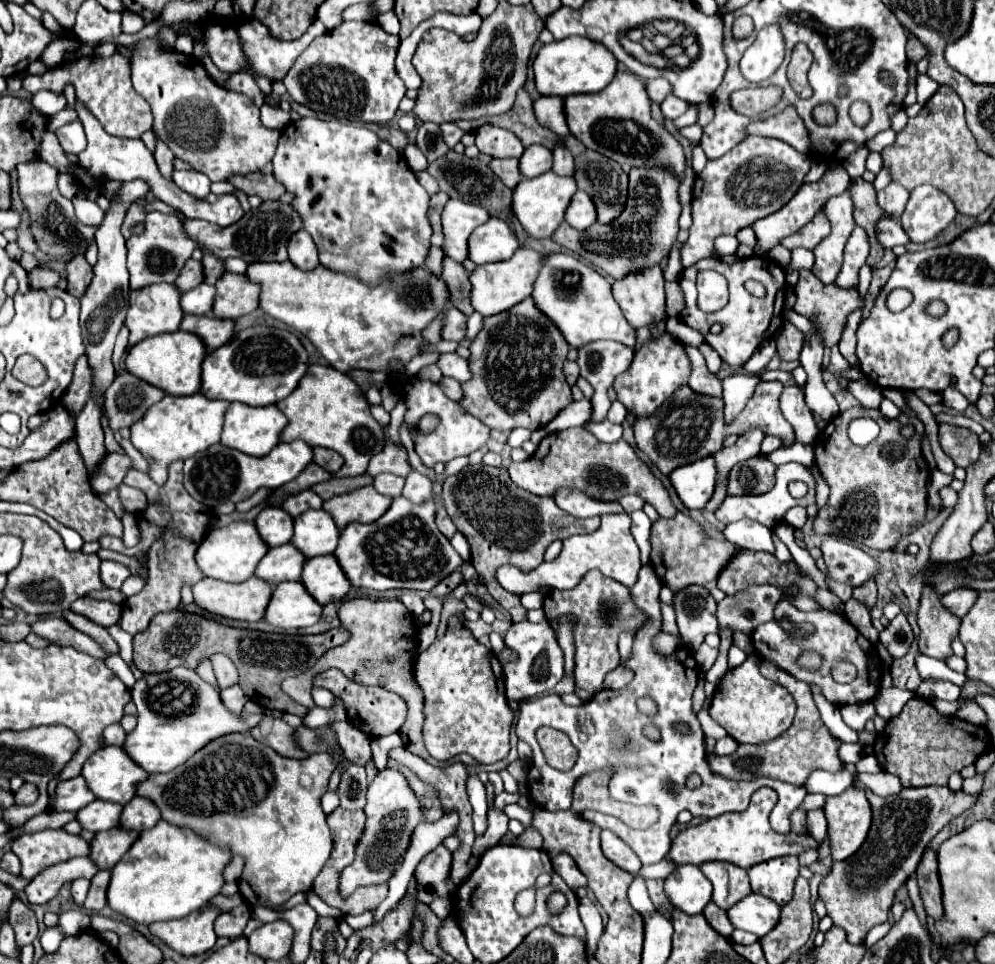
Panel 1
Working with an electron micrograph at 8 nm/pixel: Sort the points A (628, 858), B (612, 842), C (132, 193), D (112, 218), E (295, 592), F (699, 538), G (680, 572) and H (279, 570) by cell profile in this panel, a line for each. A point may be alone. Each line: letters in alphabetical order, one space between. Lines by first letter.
A B
C D
E
F G
H

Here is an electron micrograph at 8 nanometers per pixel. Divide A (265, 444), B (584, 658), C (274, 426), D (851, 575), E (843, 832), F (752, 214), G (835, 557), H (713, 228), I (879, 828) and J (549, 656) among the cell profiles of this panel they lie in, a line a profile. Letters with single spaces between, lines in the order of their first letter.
A C
B
D G
E
F H
I
J

